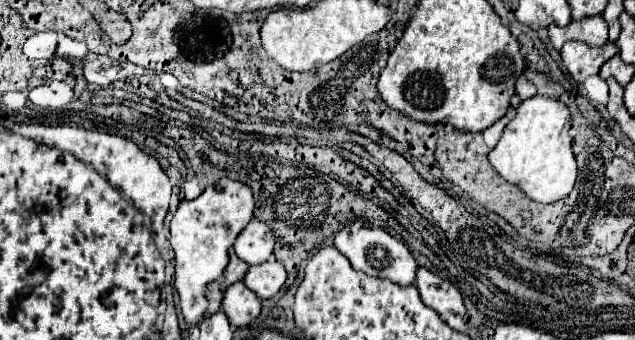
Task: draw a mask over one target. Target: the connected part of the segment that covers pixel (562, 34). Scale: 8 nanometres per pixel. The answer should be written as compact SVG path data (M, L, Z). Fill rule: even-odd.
M594 16L592 20L570 22L564 28L548 26L548 34L550 34L550 42L556 50L560 50L564 46L564 42L568 42L568 40L578 40L578 42L584 42L594 48L606 44L606 40L608 40L606 22L600 16Z

